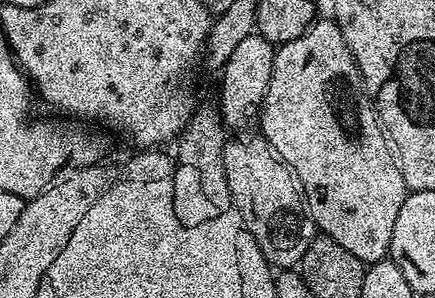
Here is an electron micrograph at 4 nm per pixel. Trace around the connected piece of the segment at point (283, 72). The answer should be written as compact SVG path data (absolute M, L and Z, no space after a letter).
M317 19L301 37L276 49L274 71L258 118L259 125L263 139L298 178L306 198L307 212L317 230L334 239L334 243L342 243L350 255L358 255L362 262L385 260L389 256L398 211L402 211L402 203L410 190L404 186L388 135L380 126L375 108L364 92L360 68L335 20Z

